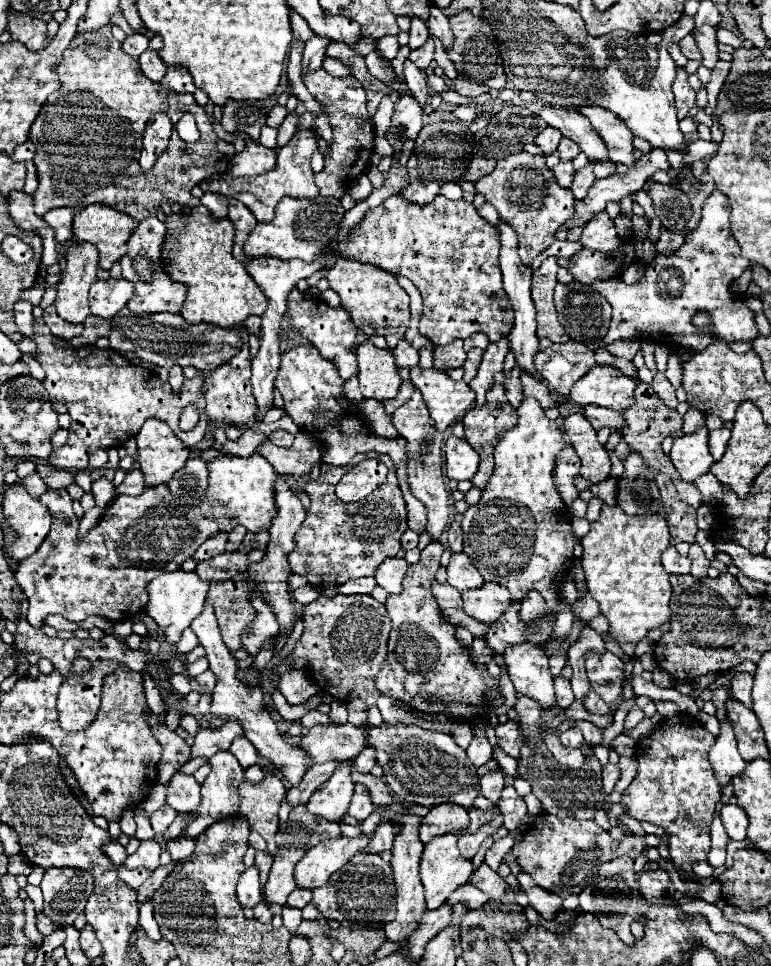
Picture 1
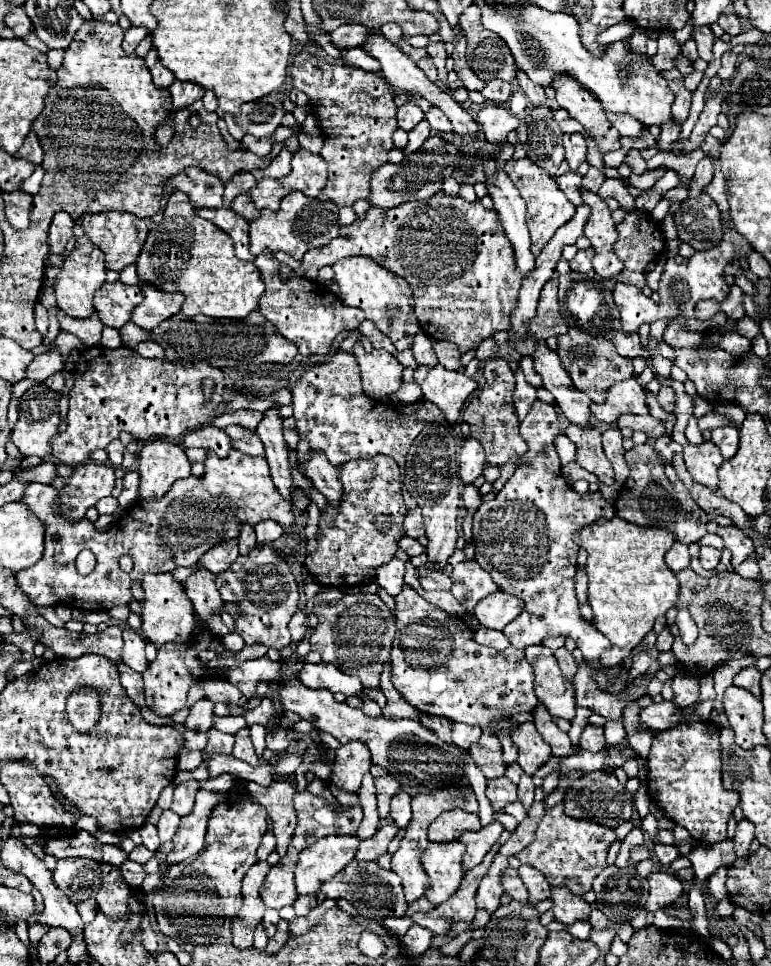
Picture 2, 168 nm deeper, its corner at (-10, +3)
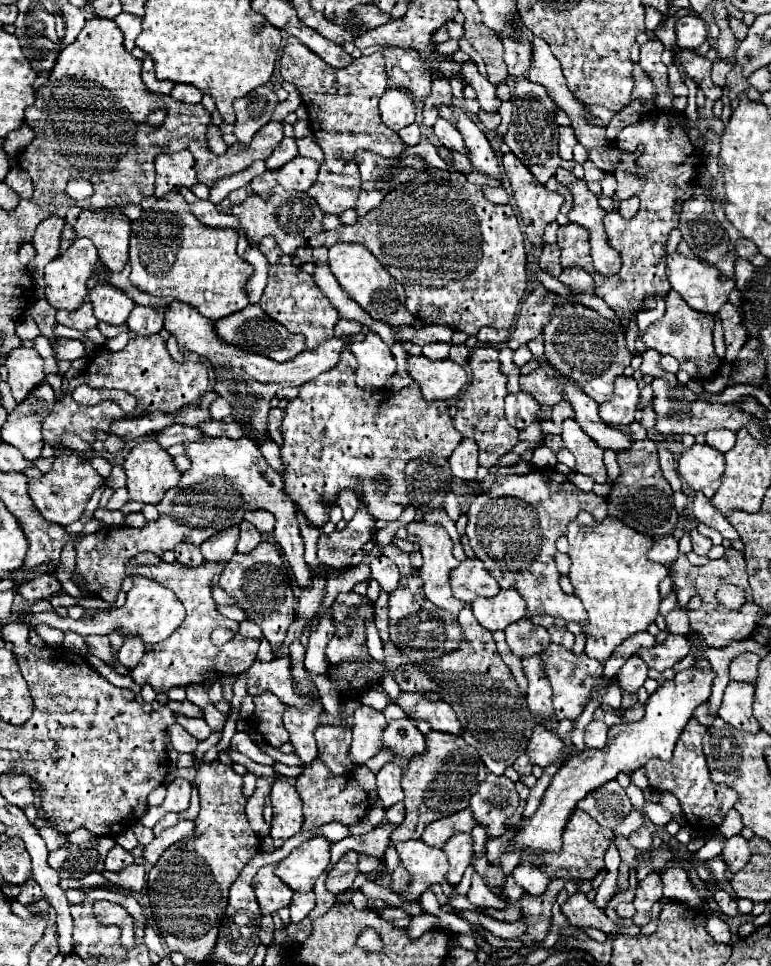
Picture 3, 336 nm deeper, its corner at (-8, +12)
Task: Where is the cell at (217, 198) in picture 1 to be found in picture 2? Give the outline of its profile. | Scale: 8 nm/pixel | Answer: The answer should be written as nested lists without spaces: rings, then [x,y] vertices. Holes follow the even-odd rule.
[[[196,209],[196,213],[202,219],[212,221],[218,229],[222,229],[226,235],[230,235],[236,243],[236,255],[242,261],[254,261],[256,257],[248,249],[248,223],[240,215],[236,215],[232,209]]]

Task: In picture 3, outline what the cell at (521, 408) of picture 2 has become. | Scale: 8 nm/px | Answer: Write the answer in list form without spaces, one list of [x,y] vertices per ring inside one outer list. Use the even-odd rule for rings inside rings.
[[[520,390],[516,394],[506,396],[506,420],[510,422],[510,426],[518,430],[532,424],[538,410],[540,410],[540,404],[534,400],[530,392]]]

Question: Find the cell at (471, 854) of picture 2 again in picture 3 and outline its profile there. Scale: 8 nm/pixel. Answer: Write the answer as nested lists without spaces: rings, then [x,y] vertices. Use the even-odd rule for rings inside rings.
[[[456,832],[456,836],[452,836],[444,844],[444,852],[448,854],[448,862],[450,862],[448,882],[456,886],[456,884],[460,884],[464,870],[468,868],[470,860],[474,858],[474,842],[472,842],[472,836],[468,832]]]

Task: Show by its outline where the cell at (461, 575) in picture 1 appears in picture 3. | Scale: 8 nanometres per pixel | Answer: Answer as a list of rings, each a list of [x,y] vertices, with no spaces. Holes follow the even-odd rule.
[[[466,558],[458,568],[452,570],[450,588],[454,598],[462,602],[474,602],[478,596],[496,596],[496,592],[500,590],[492,574],[478,558]]]

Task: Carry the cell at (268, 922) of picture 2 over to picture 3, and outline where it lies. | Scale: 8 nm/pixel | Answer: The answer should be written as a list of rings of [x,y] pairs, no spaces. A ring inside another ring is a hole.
[[[262,916],[262,924],[260,924],[260,942],[270,946],[274,938],[274,922],[272,916]]]

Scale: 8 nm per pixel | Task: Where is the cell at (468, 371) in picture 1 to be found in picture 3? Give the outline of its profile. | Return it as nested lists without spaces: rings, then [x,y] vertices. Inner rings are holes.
[[[480,328],[476,334],[480,344],[502,344],[508,340],[508,330],[496,330],[496,328]]]

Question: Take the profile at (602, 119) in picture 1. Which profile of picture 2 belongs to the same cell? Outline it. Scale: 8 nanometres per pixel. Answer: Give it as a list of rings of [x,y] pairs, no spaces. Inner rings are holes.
[[[556,73],[552,87],[560,107],[566,109],[572,119],[582,123],[586,133],[596,141],[600,153],[616,151],[612,147],[612,141],[616,141],[620,133],[606,119],[602,103],[568,73]]]

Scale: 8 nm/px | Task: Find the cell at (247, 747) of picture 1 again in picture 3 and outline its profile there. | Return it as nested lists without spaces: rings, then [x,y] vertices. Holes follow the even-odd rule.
[[[236,732],[236,734],[232,736],[230,748],[246,754],[250,760],[254,760],[254,762],[258,762],[258,764],[270,764],[270,766],[274,764],[274,760],[272,760],[268,754],[264,754],[264,752],[252,742],[252,738],[248,736],[248,732]]]

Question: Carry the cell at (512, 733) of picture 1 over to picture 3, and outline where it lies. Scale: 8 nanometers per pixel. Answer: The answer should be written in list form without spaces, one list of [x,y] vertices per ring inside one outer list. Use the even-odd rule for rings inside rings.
[[[536,724],[532,738],[526,746],[526,754],[528,758],[532,758],[532,764],[546,768],[548,764],[560,758],[560,750],[562,750],[562,740],[556,734],[548,732],[542,724]]]

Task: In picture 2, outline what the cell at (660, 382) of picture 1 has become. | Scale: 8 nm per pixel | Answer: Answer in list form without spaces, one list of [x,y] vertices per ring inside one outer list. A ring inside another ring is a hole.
[[[662,387],[660,393],[658,393],[658,403],[660,403],[660,407],[662,407],[664,411],[672,413],[672,411],[674,411],[674,401],[676,401],[674,391],[672,391],[670,387]]]

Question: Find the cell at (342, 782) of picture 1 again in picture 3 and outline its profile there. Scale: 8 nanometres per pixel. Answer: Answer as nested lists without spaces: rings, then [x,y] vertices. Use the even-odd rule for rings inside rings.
[[[360,706],[354,716],[354,726],[352,726],[352,744],[350,744],[350,760],[354,764],[366,764],[372,756],[376,756],[382,750],[382,730],[386,718],[382,712],[374,710],[372,706]]]

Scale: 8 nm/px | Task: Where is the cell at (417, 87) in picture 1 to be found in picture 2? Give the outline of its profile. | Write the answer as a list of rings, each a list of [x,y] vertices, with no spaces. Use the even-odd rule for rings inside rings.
[[[432,107],[432,109],[426,113],[426,121],[432,125],[432,129],[434,129],[434,131],[452,133],[452,125],[450,125],[448,117],[446,117],[440,109],[436,109],[436,107]]]

